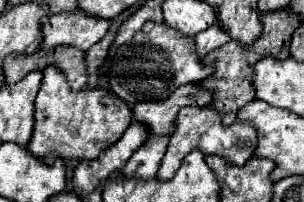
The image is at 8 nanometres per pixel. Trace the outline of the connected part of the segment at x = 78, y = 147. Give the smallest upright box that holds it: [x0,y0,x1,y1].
[28,67,132,165]

